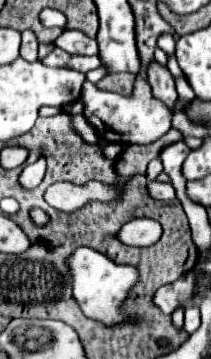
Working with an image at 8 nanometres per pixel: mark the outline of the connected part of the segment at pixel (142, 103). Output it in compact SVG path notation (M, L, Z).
M140 76L138 90L126 98L114 92L102 92L96 88L96 84L90 84L88 80L82 86L82 104L84 104L84 118L96 128L98 136L106 142L126 142L126 144L150 144L164 136L172 126L172 110L156 100L152 94L152 88L148 86L146 78Z

